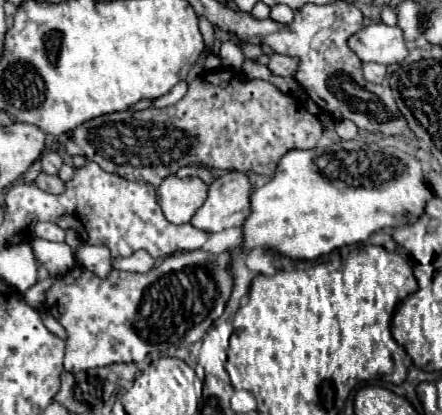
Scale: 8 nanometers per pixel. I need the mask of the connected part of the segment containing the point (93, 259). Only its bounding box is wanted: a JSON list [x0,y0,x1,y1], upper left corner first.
[65,229,113,279]

